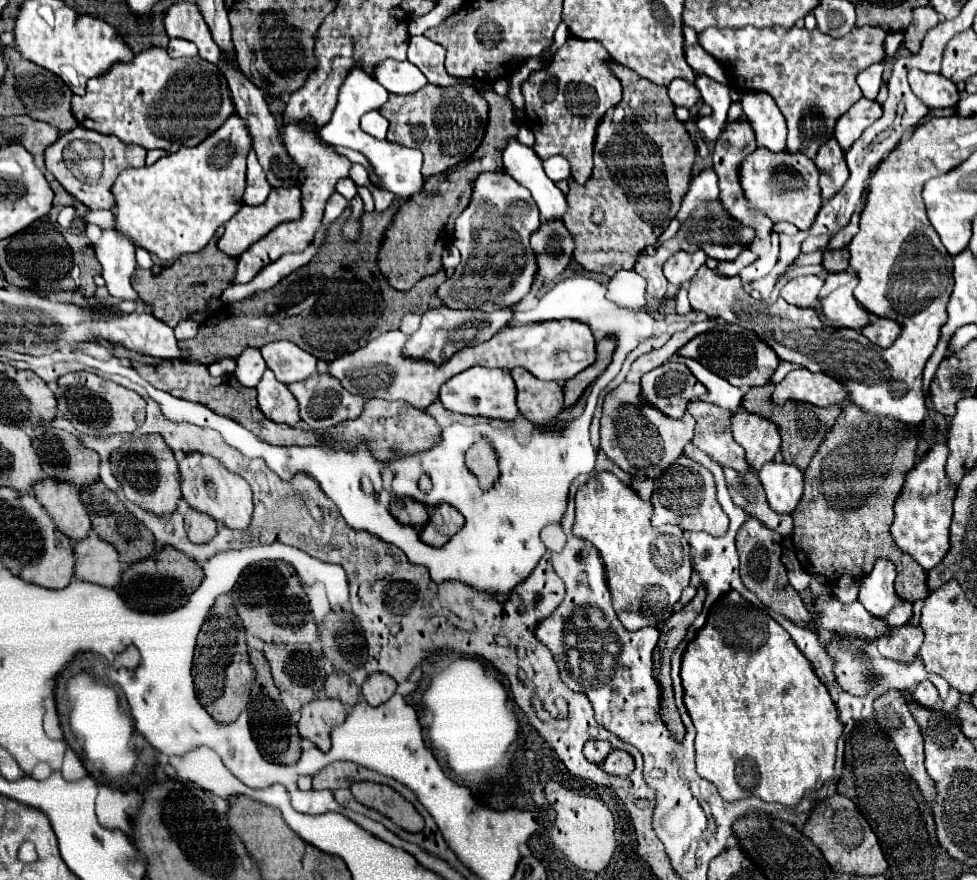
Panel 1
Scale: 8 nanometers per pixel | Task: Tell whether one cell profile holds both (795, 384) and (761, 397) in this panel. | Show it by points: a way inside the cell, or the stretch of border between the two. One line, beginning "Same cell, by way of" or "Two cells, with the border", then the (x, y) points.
Two cells, with the border (775, 385), (772, 399), (773, 402), (780, 405), (786, 401), (803, 401), (818, 407), (839, 405)

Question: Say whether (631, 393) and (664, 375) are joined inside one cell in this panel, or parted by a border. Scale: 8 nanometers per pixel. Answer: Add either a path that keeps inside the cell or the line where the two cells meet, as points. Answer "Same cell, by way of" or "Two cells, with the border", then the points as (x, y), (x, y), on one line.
Two cells, with the border (674, 359), (647, 372), (643, 376), (641, 382), (644, 399), (653, 406), (656, 406), (663, 414), (668, 414), (673, 418), (682, 418), (686, 410)

